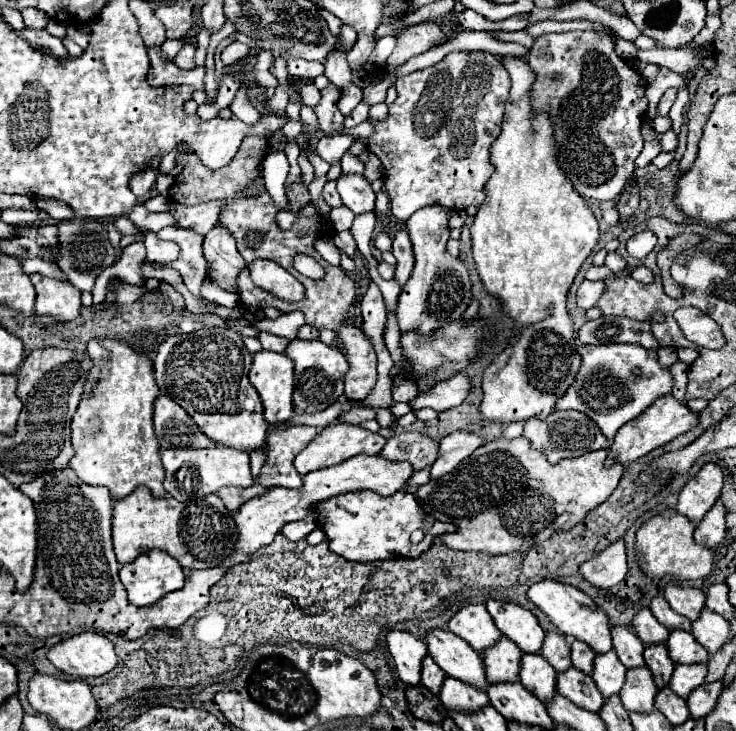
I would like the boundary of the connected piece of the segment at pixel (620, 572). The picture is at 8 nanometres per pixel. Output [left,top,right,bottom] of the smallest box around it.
[579,540,627,588]

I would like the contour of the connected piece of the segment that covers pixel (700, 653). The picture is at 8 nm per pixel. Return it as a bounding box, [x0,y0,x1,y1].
[667,628,709,664]

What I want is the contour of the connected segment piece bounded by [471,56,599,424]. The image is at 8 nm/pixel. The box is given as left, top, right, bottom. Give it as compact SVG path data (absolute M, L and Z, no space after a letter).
M505 56L505 70L511 76L511 94L505 104L503 128L497 140L491 144L491 164L495 166L491 178L485 184L485 202L479 206L475 222L471 226L473 240L473 260L477 264L479 276L489 294L503 302L503 310L519 322L521 338L509 344L483 374L483 402L481 414L491 422L517 422L527 418L547 418L553 412L553 404L565 394L577 368L581 366L579 354L575 350L573 320L567 314L565 298L571 288L581 264L593 252L599 228L593 212L587 208L585 200L573 188L565 172L557 162L555 148L555 128L547 112L533 112L531 86L537 78L531 66L515 56Z

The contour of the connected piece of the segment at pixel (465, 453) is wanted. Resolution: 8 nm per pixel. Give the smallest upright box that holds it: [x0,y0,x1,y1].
[431,432,483,478]

